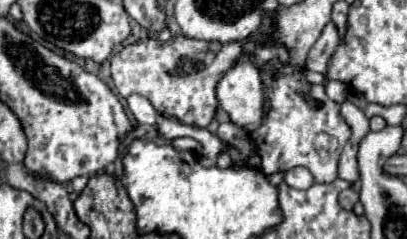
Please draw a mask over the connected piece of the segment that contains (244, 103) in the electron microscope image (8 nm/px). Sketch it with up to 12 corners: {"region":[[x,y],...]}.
{"region":[[247,58],[217,82],[217,100],[237,126],[259,126],[261,78]]}

